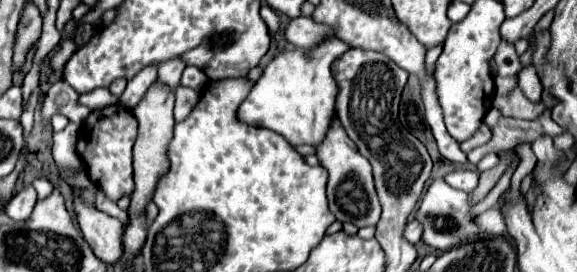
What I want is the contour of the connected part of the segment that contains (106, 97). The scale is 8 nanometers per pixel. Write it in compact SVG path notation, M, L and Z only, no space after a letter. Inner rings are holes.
M98 88L94 91L79 96L80 104L91 104L93 110L104 108L118 102L119 98L113 95L108 88Z

